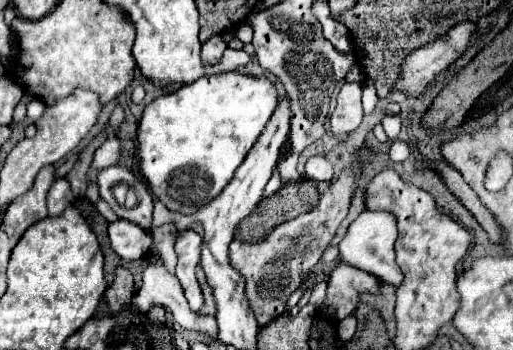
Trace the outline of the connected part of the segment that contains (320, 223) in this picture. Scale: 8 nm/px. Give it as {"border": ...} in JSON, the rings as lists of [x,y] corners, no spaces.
{"border":[[[350,166],[344,168],[340,178],[332,184],[332,188],[326,194],[320,196],[320,202],[308,214],[300,214],[298,218],[276,226],[266,240],[258,244],[230,244],[230,260],[234,268],[246,278],[246,296],[256,314],[258,326],[268,324],[284,312],[290,294],[300,286],[302,278],[322,258],[322,252],[326,250],[330,238],[334,236],[342,220],[348,216],[354,176],[356,172]]]}

